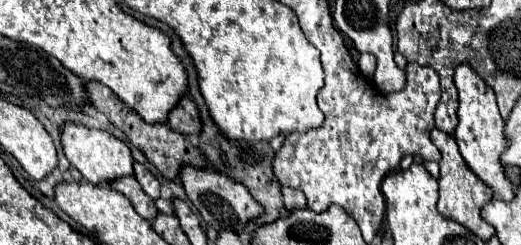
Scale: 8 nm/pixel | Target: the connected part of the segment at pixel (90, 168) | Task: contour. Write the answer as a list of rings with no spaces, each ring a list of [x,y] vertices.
[[[66,123],[66,127],[62,129],[62,147],[68,161],[82,173],[86,181],[94,185],[104,185],[104,183],[112,183],[118,177],[134,175],[134,159],[130,147],[108,131]]]

